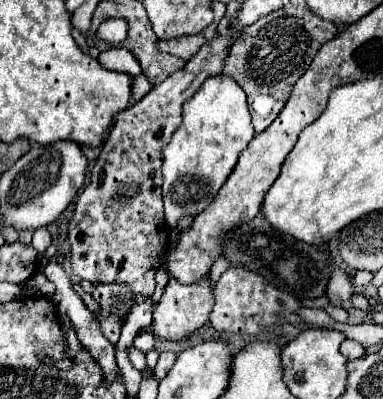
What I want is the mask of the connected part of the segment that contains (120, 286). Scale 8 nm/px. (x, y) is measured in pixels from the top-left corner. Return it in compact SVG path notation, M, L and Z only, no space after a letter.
M93 283L91 295L99 305L99 311L93 311L93 317L103 335L115 345L119 341L123 319L127 319L135 305L135 295L125 283Z

